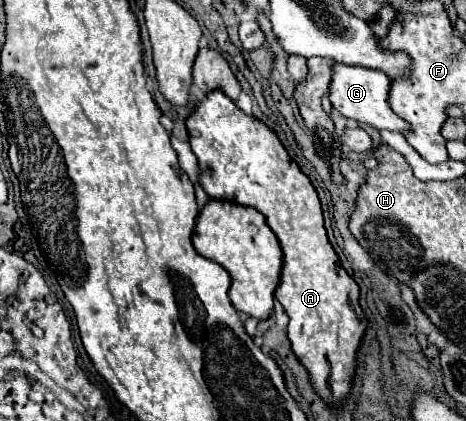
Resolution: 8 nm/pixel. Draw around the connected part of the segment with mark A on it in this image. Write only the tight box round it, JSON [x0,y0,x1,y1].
[185,89,367,405]

